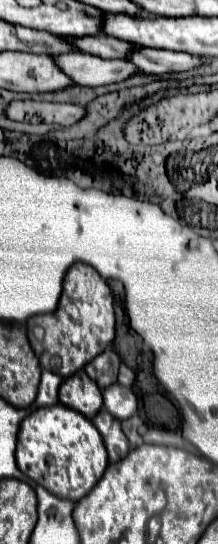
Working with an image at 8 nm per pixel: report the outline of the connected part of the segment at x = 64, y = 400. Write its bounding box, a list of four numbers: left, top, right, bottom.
[59,370,103,420]

